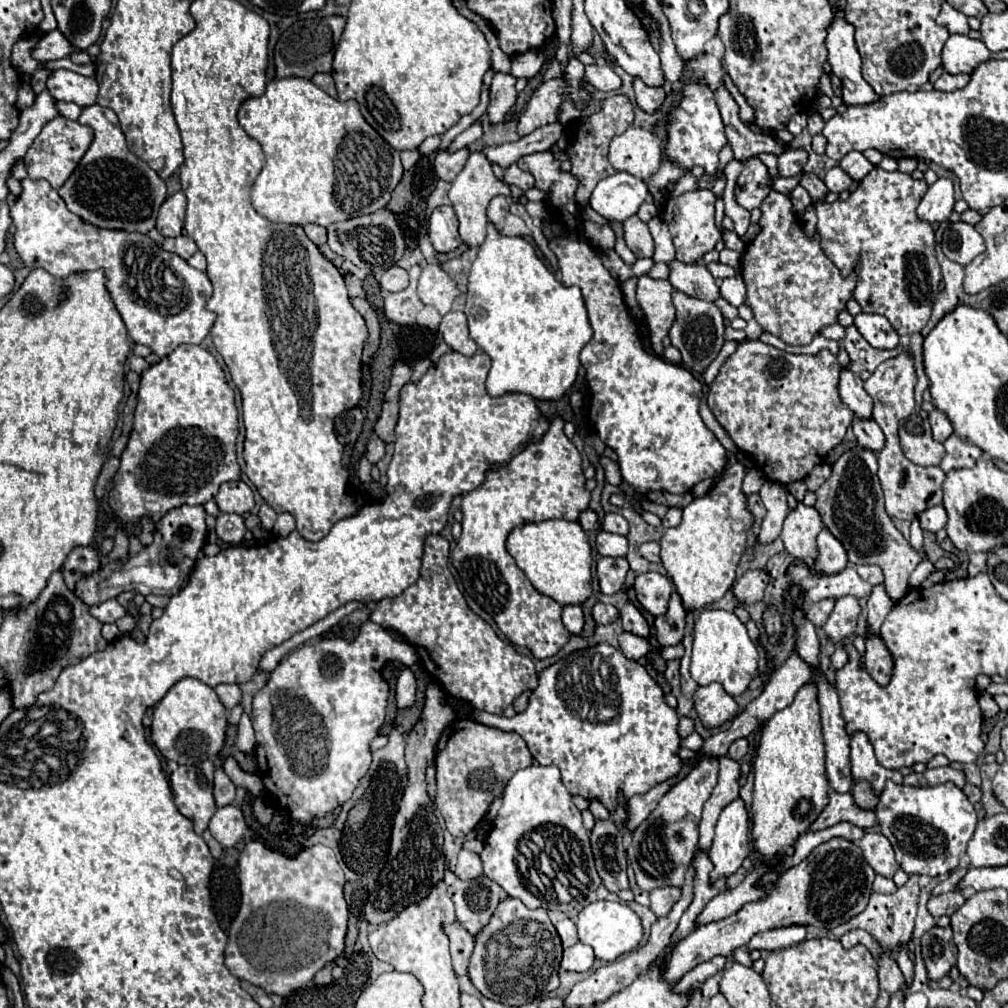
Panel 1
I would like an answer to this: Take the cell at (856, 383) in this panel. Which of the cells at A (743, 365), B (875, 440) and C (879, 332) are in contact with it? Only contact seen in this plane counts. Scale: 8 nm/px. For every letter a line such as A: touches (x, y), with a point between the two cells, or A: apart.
A: touches (840, 396)
B: touches (863, 419)
C: apart

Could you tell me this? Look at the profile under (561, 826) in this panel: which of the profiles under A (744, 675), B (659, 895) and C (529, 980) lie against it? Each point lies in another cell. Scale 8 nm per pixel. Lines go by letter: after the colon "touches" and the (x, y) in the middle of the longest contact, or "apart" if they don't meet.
A: apart
B: apart
C: touches (524, 903)

